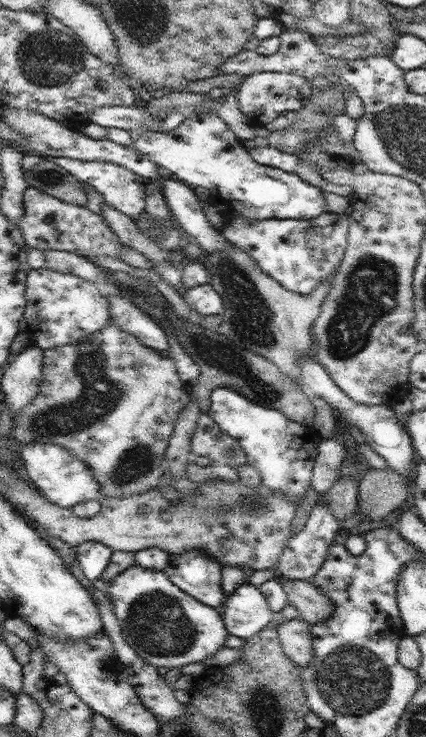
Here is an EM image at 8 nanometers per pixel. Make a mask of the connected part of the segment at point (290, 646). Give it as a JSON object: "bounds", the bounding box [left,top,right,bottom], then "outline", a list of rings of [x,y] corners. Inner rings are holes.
{"bounds":[278,618,314,668],"outline":[[[301,618],[284,621],[278,626],[278,636],[283,652],[299,668],[308,666],[314,659],[314,648],[311,647],[311,624]]]}

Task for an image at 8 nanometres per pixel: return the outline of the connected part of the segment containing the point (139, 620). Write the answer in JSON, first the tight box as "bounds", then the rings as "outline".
{"bounds":[108,564,228,667],"outline":[[[136,564],[113,579],[108,590],[126,643],[148,663],[183,667],[202,662],[225,646],[228,632],[223,614],[177,588],[163,571]]]}

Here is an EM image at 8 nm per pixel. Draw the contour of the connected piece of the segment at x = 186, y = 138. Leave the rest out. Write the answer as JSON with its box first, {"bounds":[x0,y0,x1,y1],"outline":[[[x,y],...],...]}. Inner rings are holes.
{"bounds":[132,112,326,224],"outline":[[[216,112],[186,118],[170,131],[140,132],[134,135],[132,145],[140,155],[168,169],[180,182],[209,190],[224,223],[238,219],[250,224],[272,218],[310,220],[326,211],[326,198],[321,188],[310,185],[296,173],[283,172],[256,162],[243,141],[235,137]]]}

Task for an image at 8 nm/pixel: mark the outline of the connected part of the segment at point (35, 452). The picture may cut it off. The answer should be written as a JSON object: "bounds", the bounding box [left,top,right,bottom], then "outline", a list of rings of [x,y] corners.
{"bounds":[20,441,102,510],"outline":[[[34,441],[23,444],[20,456],[24,460],[24,468],[31,481],[36,483],[52,504],[71,510],[76,504],[102,499],[100,483],[94,479],[94,473],[88,468],[86,462],[74,455],[70,449],[54,443]]]}

